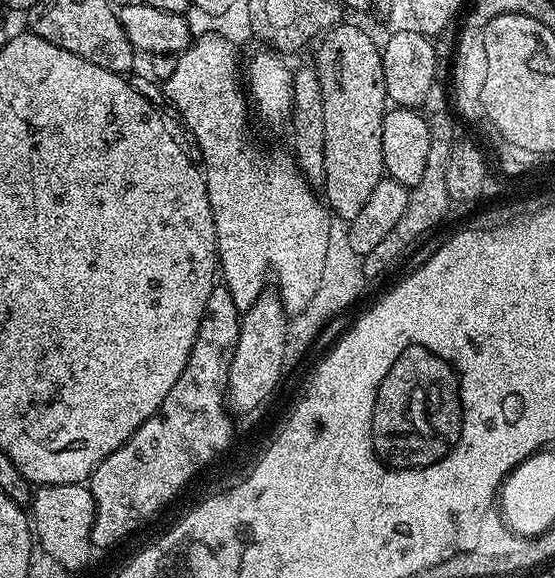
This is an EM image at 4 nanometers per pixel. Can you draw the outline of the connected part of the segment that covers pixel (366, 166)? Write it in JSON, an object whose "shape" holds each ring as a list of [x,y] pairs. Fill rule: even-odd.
{"shape":[[[339,23],[334,28],[330,29],[317,42],[318,45],[318,61],[316,60],[316,68],[318,70],[318,78],[320,79],[320,91],[322,92],[322,98],[324,99],[324,169],[325,169],[325,183],[323,185],[324,199],[329,205],[329,208],[340,218],[349,221],[355,218],[360,213],[360,209],[367,203],[368,198],[372,195],[372,187],[376,183],[380,183],[384,176],[384,170],[382,168],[382,118],[386,116],[388,112],[388,98],[386,96],[386,88],[381,85],[381,81],[384,79],[384,67],[382,66],[382,50],[379,42],[374,42],[364,30],[358,25],[346,25],[346,23]],[[362,76],[367,77],[366,81],[366,105],[350,105],[354,101],[354,93],[350,89],[341,89],[340,86],[345,83],[346,77],[350,81],[358,81]]]}

